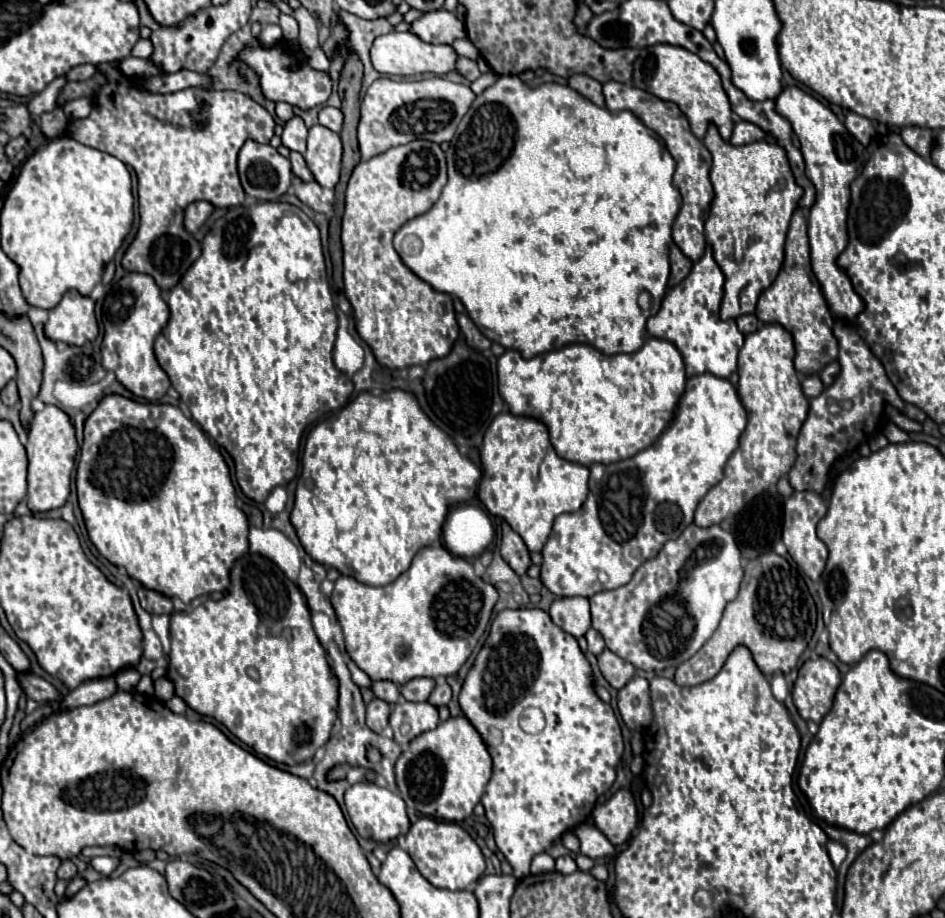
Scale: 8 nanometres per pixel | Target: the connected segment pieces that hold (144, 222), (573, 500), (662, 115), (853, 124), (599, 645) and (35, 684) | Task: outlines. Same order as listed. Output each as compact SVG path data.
M118 63L98 69L108 75L106 87L98 91L98 105L90 117L70 121L68 133L82 145L106 151L136 171L140 227L122 257L122 267L150 275L160 291L168 293L202 255L200 241L184 227L184 207L202 199L214 207L242 205L246 195L236 171L238 151L248 139L268 143L276 123L264 107L236 91L188 87L172 95L150 95L136 91L118 71Z
M514 413L496 415L484 433L480 457L484 469L478 489L480 501L492 515L506 519L530 551L544 547L558 515L578 511L586 501L588 467L558 457L550 443L548 427L534 417Z
M608 81L602 85L604 91L604 99L606 99L606 107L610 111L622 111L628 109L632 111L648 129L652 129L664 143L668 153L672 155L672 159L676 161L676 171L674 171L674 185L680 189L682 193L682 207L678 211L678 217L672 225L672 237L674 243L682 249L682 253L686 257L690 257L692 261L698 261L702 257L702 251L706 247L706 239L704 239L704 221L710 213L710 205L714 201L714 189L710 183L710 167L712 167L712 157L710 151L704 147L704 143L700 139L696 139L690 131L688 119L686 115L680 111L680 107L676 103L670 101L662 101L656 95L638 89L634 85L626 85L626 83L618 83L618 81Z
M848 113L844 123L846 123L846 129L848 129L862 145L868 145L868 143L872 141L872 137L874 137L874 127L872 127L872 123L870 123L866 117L856 115L856 113Z
M590 627L588 633L586 633L586 641L588 641L588 651L592 651L594 655L600 655L600 653L602 653L602 649L604 649L604 639L602 639L602 635L600 635L598 631L594 631L592 627Z
M18 673L18 679L26 695L34 701L60 701L62 699L62 693L52 683L48 683L46 679L34 673Z

